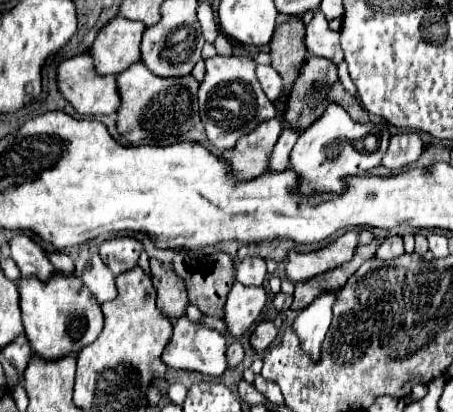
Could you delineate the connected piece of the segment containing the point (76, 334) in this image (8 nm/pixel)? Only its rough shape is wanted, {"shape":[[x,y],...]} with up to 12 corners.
{"shape":[[23,276],[33,352],[77,354],[103,330],[101,306],[77,276]]}

